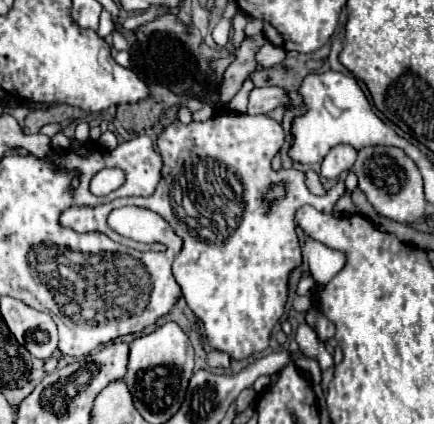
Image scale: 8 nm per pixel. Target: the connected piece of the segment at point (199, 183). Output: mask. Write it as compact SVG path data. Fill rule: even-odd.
M216 114L214 118L206 122L190 122L184 126L182 122L172 122L158 138L158 148L160 156L164 160L164 170L162 170L162 180L156 188L156 192L148 198L132 196L132 198L118 198L108 204L100 206L70 206L60 214L60 226L68 226L74 232L100 232L112 238L118 244L130 246L134 250L146 252L146 250L158 250L160 244L138 244L134 240L128 240L106 224L108 214L114 208L122 206L142 206L150 208L166 220L170 220L170 226L186 240L182 252L176 256L172 272L176 282L182 288L184 300L188 308L196 314L196 318L204 324L204 334L206 340L212 348L226 352L232 360L244 360L252 356L254 352L262 352L270 344L270 332L284 314L284 306L288 300L288 278L294 268L302 264L302 250L296 234L296 224L294 224L294 212L302 204L314 204L316 210L330 214L338 198L342 196L340 182L326 194L324 198L314 196L308 186L306 186L306 174L302 170L290 168L290 170L272 170L272 158L280 152L284 144L284 130L282 126L266 116L248 116L248 114ZM274 182L290 182L290 194L282 200L272 202L272 210L266 212L266 202L260 198L262 192L274 184Z

